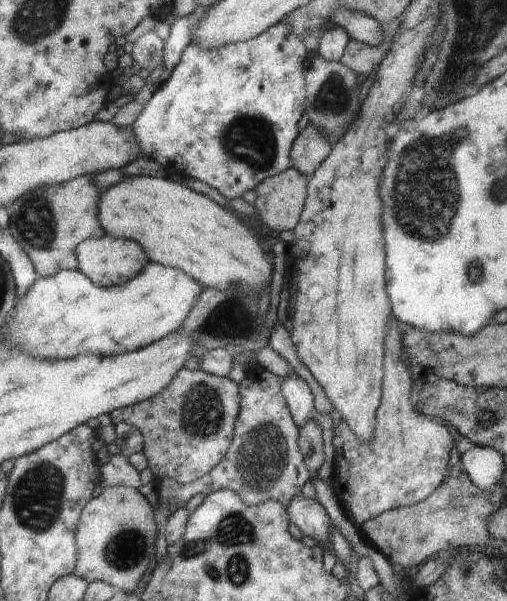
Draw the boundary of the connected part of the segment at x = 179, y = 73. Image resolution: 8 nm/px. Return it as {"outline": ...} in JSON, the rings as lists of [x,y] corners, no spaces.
{"outline":[[[284,19],[268,31],[258,35],[255,39],[246,42],[228,43],[227,45],[213,49],[204,49],[199,43],[191,41],[182,53],[179,64],[172,70],[169,79],[163,82],[153,93],[153,98],[144,104],[143,111],[132,125],[142,154],[153,158],[163,168],[173,168],[177,172],[183,172],[210,187],[218,190],[226,199],[240,198],[247,190],[255,189],[264,179],[281,173],[281,170],[291,169],[292,156],[289,156],[291,144],[298,139],[299,120],[305,110],[305,60],[307,60],[307,48],[303,46],[301,36],[294,33],[292,26]]]}

